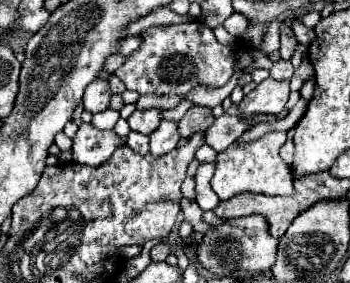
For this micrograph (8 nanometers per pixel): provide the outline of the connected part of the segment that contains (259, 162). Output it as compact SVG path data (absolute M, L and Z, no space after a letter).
M272 131L246 145L230 145L216 157L216 173L212 177L212 189L226 201L238 193L262 193L262 195L294 195L292 171L278 155L278 149L286 141L286 131Z

